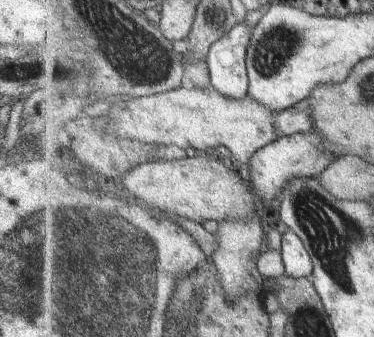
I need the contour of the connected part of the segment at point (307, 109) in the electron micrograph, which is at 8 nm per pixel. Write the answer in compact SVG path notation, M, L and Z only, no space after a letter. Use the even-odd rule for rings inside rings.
M309 98L279 112L275 124L281 137L295 133L308 133L313 130L314 122Z

